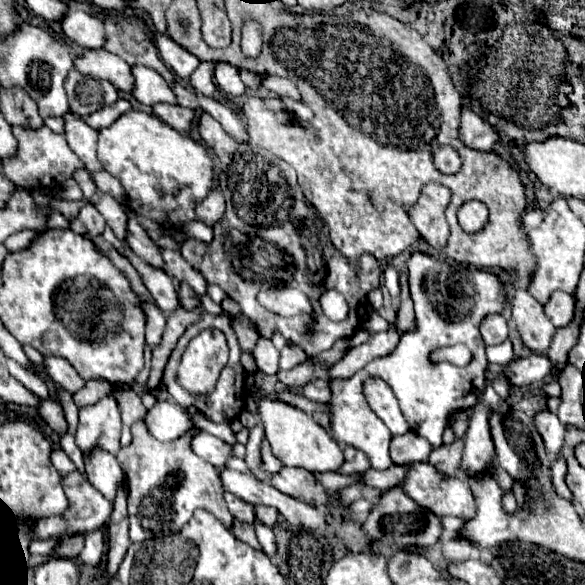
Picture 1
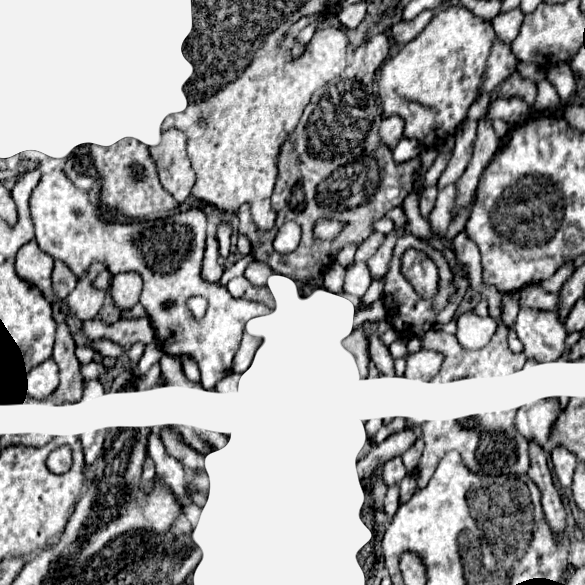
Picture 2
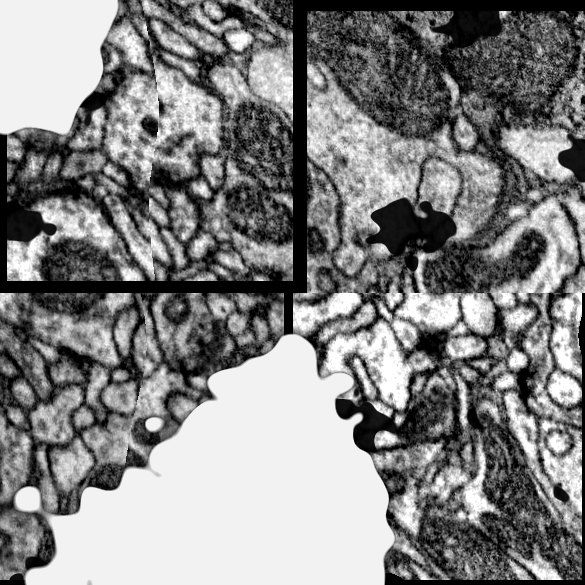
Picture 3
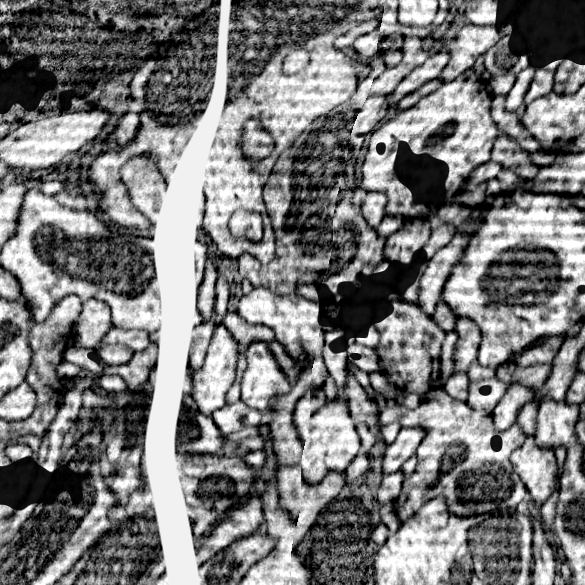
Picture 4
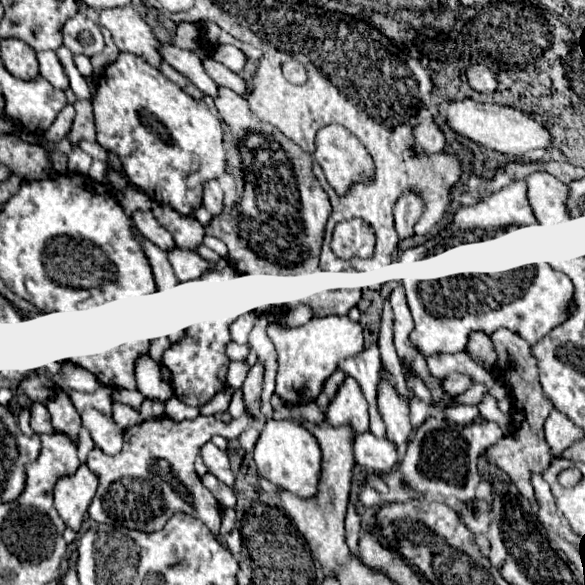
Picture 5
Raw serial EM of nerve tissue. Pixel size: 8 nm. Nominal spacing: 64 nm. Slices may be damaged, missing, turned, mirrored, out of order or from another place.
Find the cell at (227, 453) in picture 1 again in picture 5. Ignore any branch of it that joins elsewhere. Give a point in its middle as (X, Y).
(216, 461)

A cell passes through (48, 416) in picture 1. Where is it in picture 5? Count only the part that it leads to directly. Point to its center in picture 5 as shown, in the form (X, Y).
(41, 422)

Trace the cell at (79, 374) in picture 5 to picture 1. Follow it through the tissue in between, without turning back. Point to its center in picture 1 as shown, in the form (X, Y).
(62, 372)

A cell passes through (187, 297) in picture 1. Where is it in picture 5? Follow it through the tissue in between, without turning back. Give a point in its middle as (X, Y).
(188, 232)

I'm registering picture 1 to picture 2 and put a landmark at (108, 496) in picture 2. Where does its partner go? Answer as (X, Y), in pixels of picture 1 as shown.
(547, 505)

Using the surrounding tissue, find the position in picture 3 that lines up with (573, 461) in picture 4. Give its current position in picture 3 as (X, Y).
(29, 471)

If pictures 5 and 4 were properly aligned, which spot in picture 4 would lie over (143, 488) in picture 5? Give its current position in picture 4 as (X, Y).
(469, 478)

